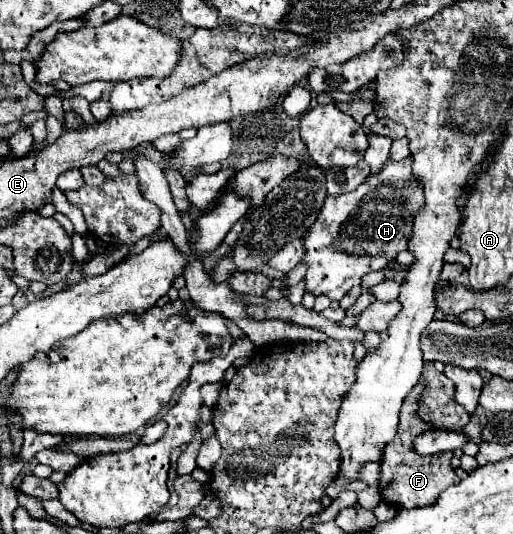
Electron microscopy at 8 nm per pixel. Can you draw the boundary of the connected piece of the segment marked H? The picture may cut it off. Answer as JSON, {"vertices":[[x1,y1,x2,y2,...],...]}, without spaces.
{"vertices":[[411,157,403,161,387,159,381,171,371,173,355,191,335,197,329,195,325,199,317,221,303,237,305,257,301,263,307,265,305,291,341,301,351,287,361,283,365,273,383,269,399,251,407,249,409,235,413,233,413,219,425,199,421,183,413,179,411,163]]}

